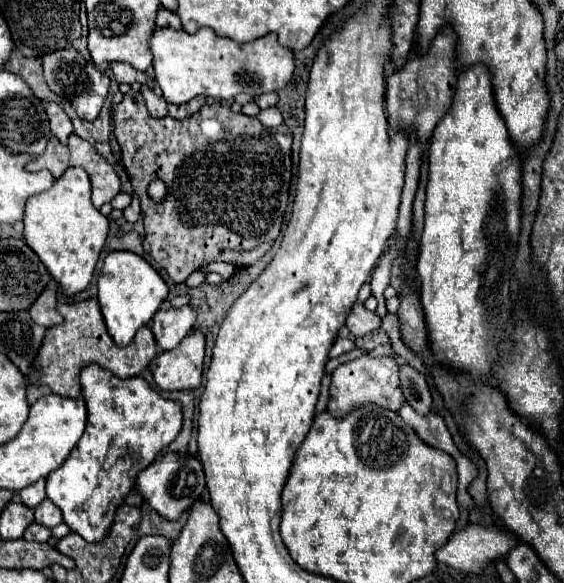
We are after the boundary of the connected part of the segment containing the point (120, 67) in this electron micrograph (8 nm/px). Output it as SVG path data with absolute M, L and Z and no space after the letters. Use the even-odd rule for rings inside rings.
M117 61L117 63L111 63L111 69L113 69L113 75L115 75L117 83L135 83L135 81L145 83L147 81L147 75L141 73L141 71L137 71L129 63Z

